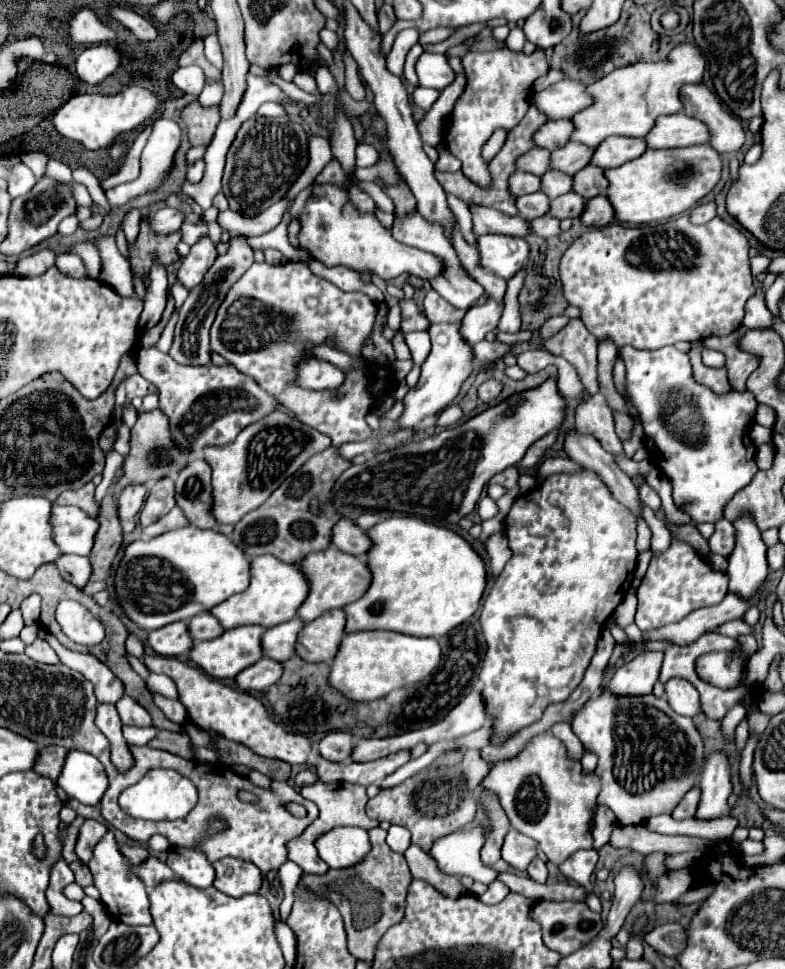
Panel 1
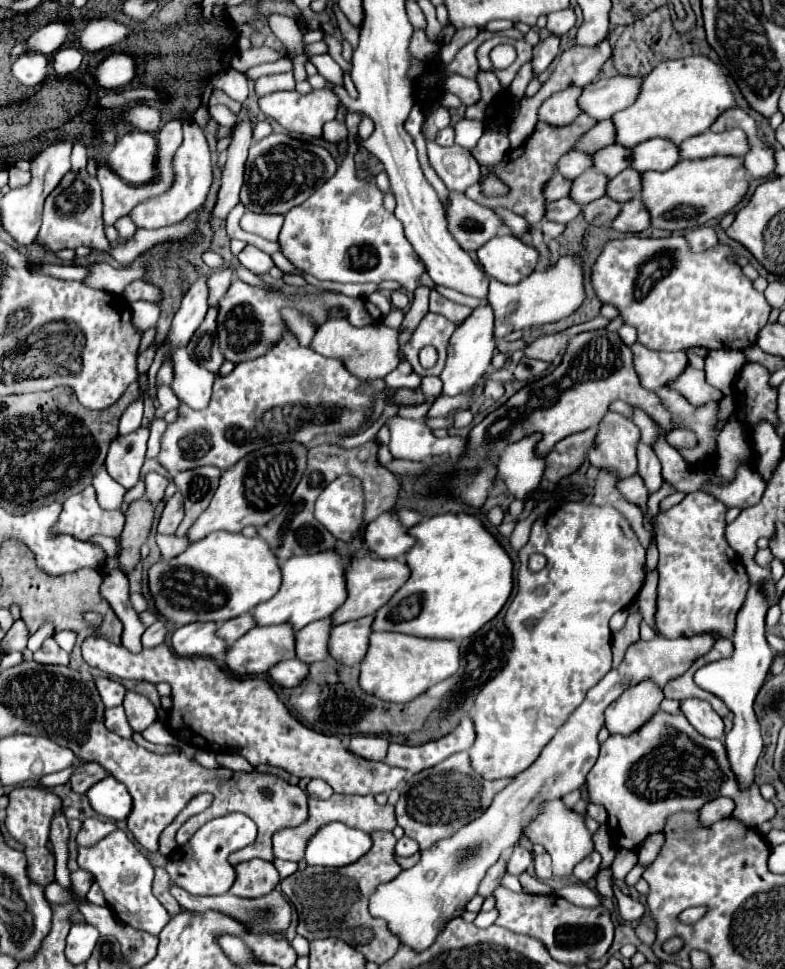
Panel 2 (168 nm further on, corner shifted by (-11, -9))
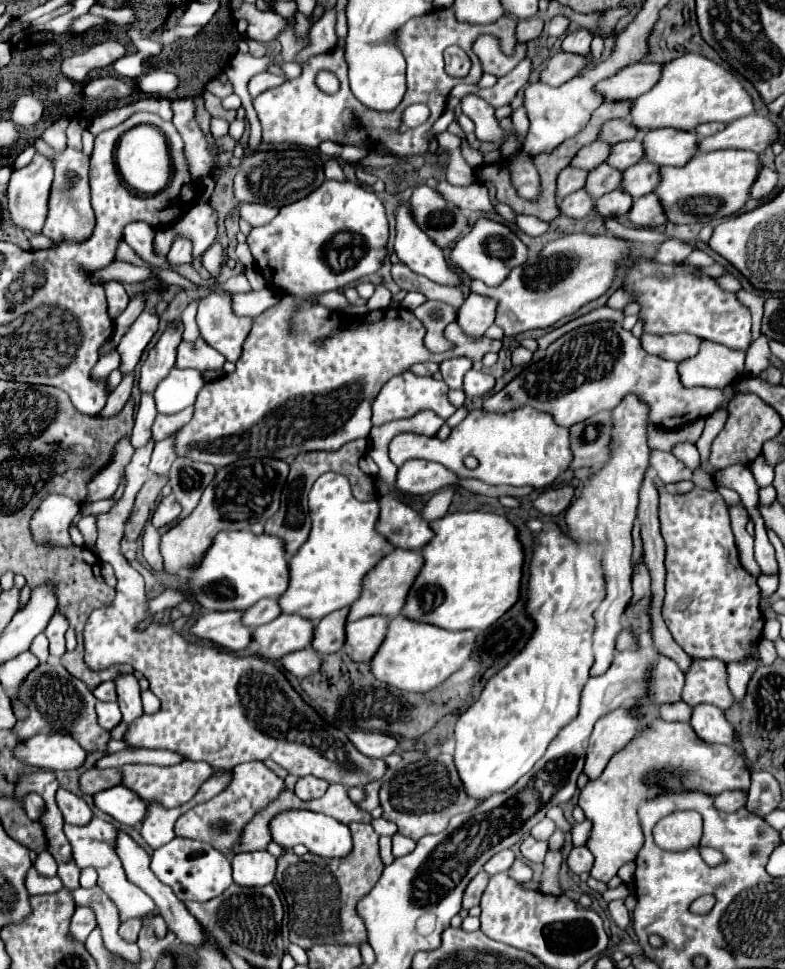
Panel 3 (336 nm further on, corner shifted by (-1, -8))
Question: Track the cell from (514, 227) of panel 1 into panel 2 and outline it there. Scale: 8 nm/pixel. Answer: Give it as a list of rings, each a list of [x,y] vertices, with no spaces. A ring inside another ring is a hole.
[[[456,192],[450,194],[446,218],[450,232],[466,252],[476,252],[478,246],[484,246],[504,228],[504,220],[494,210],[484,208]]]

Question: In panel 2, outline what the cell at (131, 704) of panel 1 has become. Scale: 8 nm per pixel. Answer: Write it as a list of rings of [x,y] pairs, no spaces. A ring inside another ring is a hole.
[[[128,692],[126,694],[126,700],[124,700],[124,710],[126,710],[126,716],[128,716],[128,722],[132,726],[134,732],[142,732],[146,730],[150,724],[156,722],[158,714],[156,714],[156,708],[150,706],[150,700],[142,694],[134,694],[134,692]]]

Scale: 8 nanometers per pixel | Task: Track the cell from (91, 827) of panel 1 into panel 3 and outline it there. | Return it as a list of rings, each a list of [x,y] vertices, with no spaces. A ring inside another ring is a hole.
[[[58,789],[56,793],[56,801],[58,801],[58,807],[64,815],[64,821],[66,823],[72,823],[72,825],[86,825],[90,819],[92,819],[92,811],[90,807],[86,805],[86,801],[82,797],[78,797],[76,793],[70,793],[66,789]]]

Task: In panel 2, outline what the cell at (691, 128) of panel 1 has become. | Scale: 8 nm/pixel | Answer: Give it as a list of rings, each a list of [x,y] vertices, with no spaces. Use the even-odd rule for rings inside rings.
[[[710,130],[686,138],[680,146],[680,158],[708,158],[708,156],[744,156],[748,150],[746,134],[742,130],[726,130],[714,134]]]

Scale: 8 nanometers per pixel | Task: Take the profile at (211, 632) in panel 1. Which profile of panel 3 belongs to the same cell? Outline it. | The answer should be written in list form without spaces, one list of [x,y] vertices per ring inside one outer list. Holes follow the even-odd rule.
[[[262,599],[244,611],[244,623],[258,627],[258,625],[274,621],[278,615],[282,615],[278,599]]]

